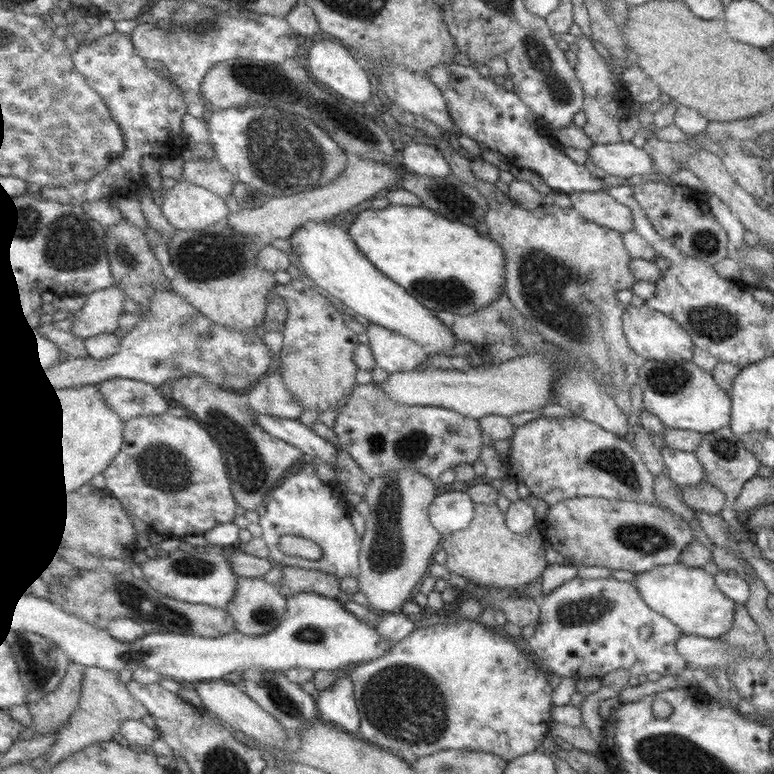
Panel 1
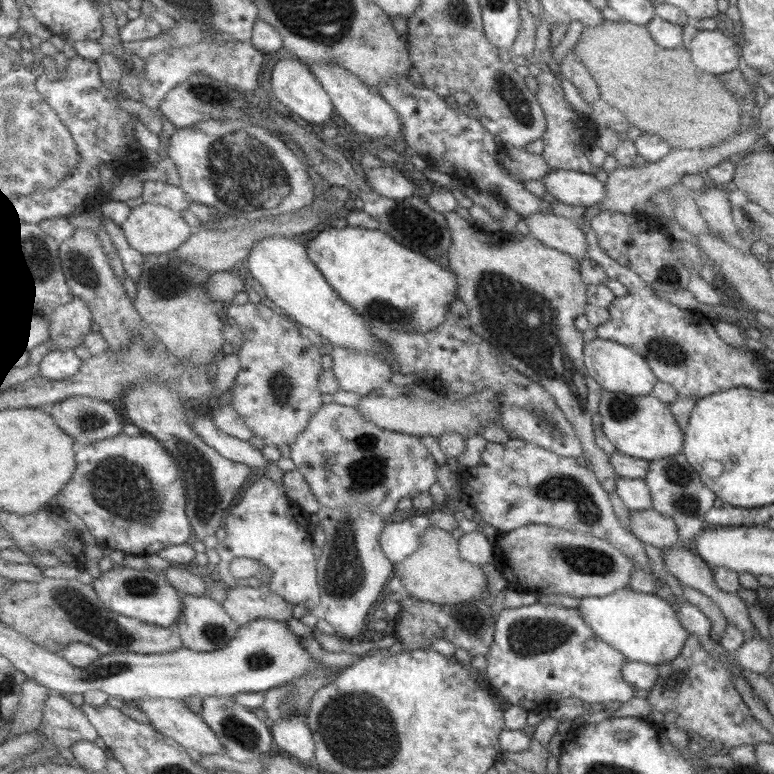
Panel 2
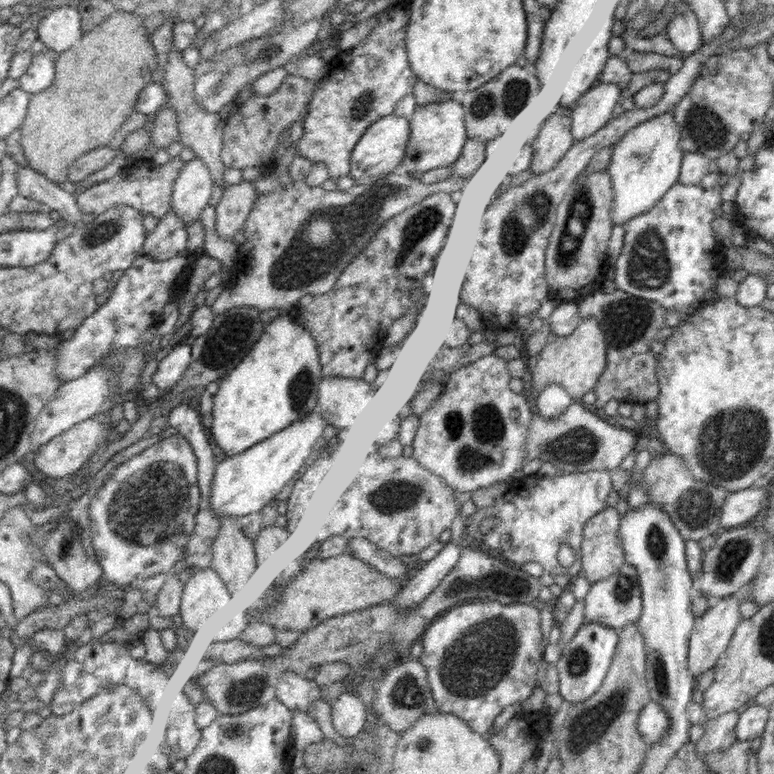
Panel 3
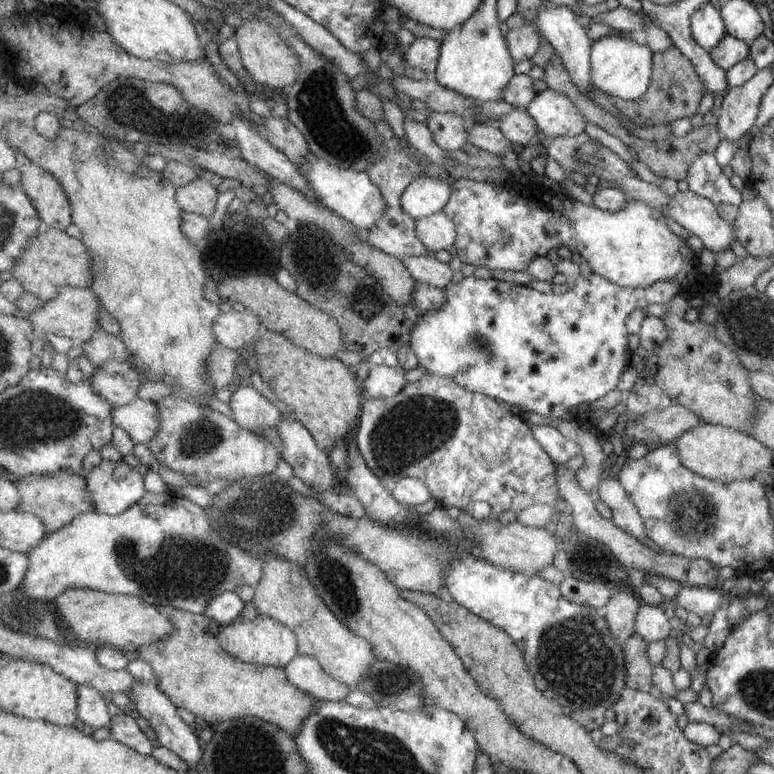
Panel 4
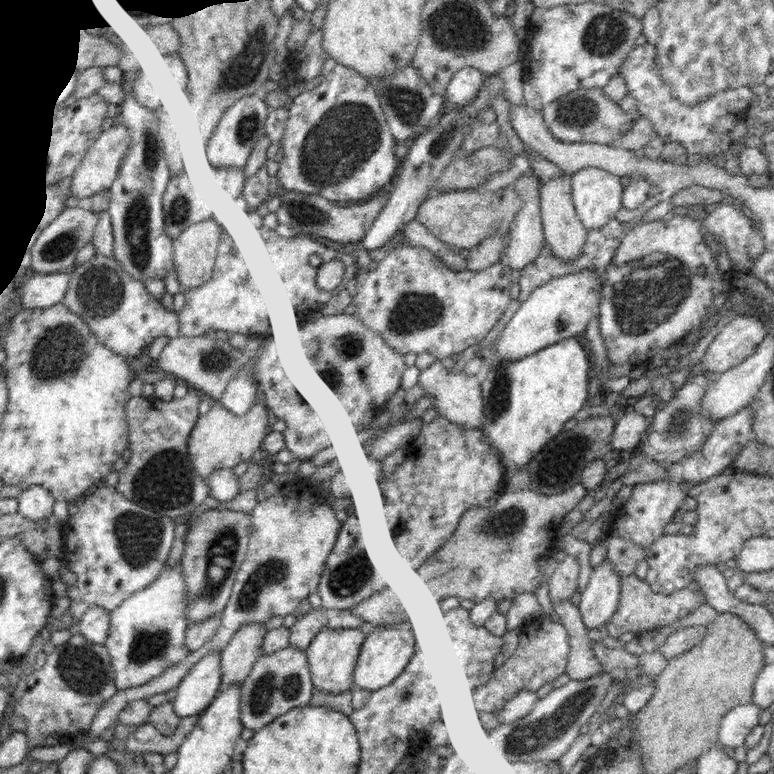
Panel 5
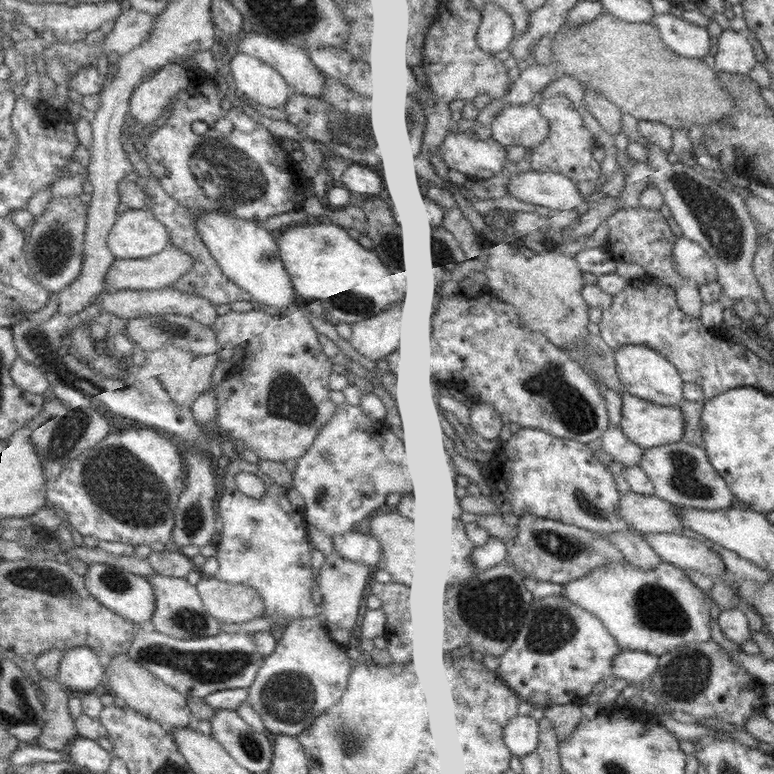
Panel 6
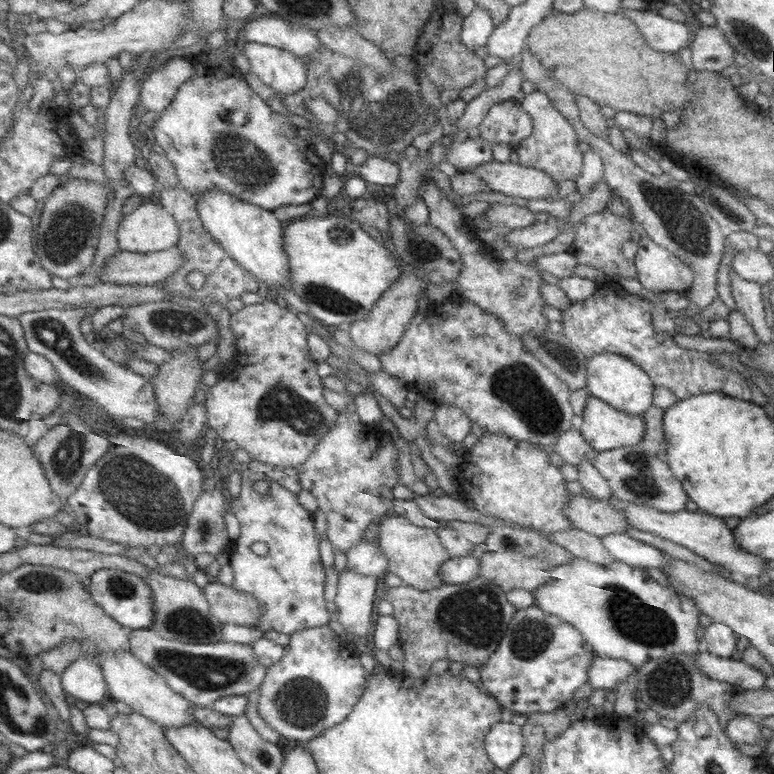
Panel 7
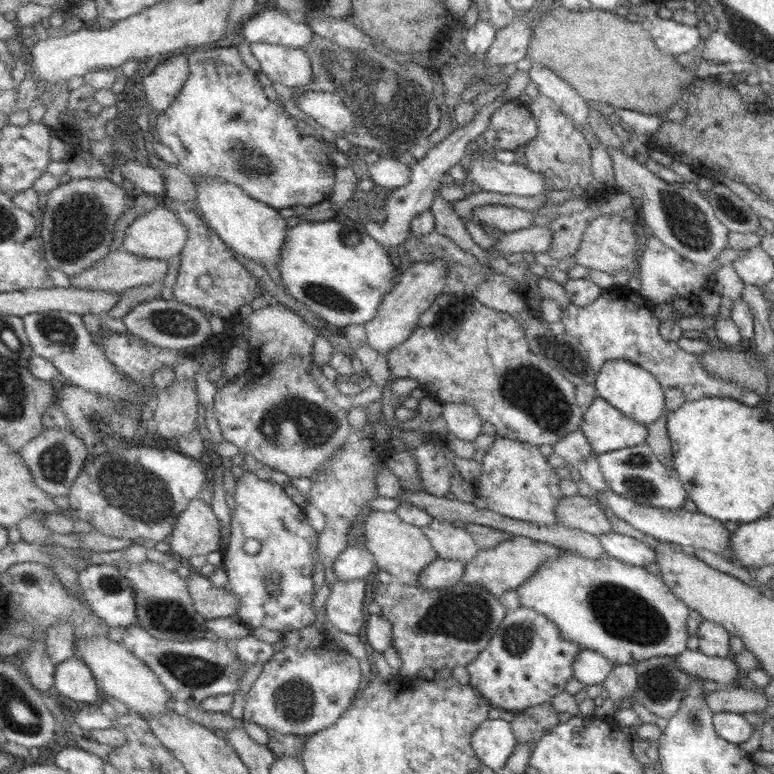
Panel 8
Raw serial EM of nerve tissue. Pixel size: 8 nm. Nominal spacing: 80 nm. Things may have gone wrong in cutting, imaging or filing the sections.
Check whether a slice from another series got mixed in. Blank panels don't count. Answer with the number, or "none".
4

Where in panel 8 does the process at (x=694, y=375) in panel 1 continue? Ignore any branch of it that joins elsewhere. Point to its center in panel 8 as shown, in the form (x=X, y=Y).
(x=606, y=430)

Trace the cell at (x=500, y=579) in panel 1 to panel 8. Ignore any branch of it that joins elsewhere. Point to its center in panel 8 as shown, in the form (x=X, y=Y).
(x=402, y=550)

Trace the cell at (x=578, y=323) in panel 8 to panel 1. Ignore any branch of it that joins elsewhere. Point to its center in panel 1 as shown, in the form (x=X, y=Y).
(x=719, y=314)

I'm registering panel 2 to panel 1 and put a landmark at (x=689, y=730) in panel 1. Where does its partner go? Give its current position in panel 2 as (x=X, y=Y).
(x=643, y=759)

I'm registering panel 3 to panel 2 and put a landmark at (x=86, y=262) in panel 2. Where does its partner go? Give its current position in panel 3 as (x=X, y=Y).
(x=245, y=681)

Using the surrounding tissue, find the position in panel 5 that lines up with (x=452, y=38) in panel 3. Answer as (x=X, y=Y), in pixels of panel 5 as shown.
(x=316, y=762)

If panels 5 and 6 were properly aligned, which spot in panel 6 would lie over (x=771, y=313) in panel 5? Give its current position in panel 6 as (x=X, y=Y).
(x=231, y=52)

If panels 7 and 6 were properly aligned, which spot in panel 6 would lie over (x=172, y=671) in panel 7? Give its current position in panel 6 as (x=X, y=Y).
(x=164, y=665)

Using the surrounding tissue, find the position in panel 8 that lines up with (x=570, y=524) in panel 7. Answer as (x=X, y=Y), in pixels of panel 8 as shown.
(x=578, y=526)

